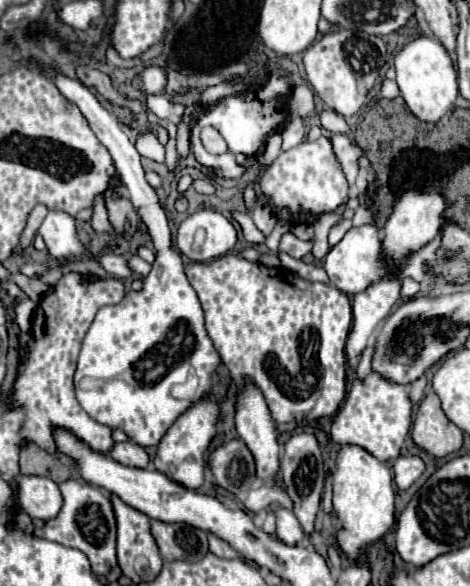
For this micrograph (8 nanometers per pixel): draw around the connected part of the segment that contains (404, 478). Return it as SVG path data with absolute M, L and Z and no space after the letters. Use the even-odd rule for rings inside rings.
M416 455L398 457L394 461L394 481L398 489L408 489L424 471L424 461Z

